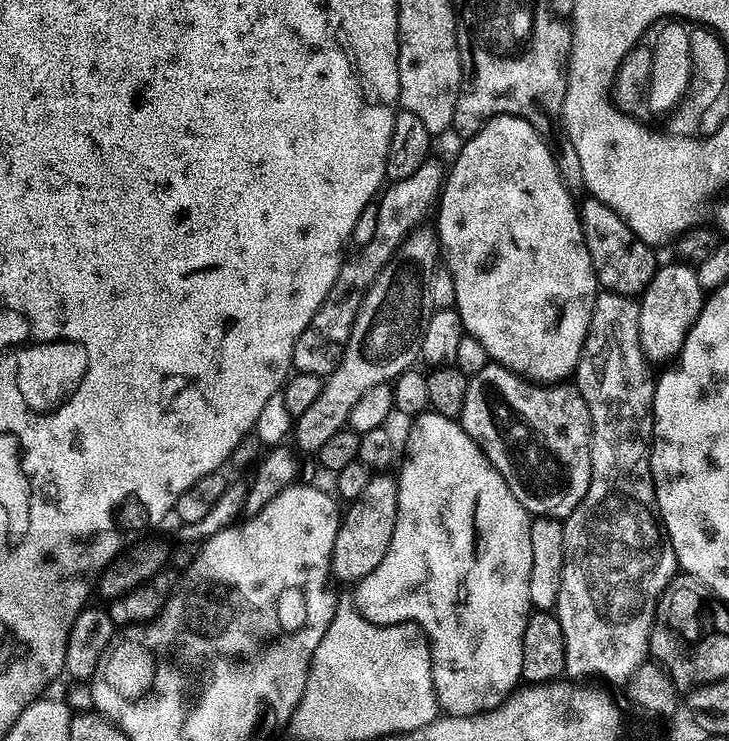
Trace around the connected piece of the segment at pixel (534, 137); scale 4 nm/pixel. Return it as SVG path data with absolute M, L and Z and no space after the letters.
M496 116L493 120L484 121L473 136L465 139L462 150L451 163L452 169L450 167L447 169L446 179L438 197L438 207L434 212L434 215L436 214L434 228L440 237L443 263L454 278L454 290L456 291L454 307L462 318L465 333L478 338L478 342L482 342L482 346L486 346L489 357L495 363L508 368L525 380L539 385L558 385L567 381L576 371L584 343L588 337L588 327L598 295L598 285L594 266L590 262L590 250L586 250L586 242L582 234L577 201L572 201L575 200L573 193L568 191L568 187L558 174L558 166L554 162L552 151L548 149L548 141L542 139L538 130L534 130L534 126L530 126L530 122L526 122L522 118Z

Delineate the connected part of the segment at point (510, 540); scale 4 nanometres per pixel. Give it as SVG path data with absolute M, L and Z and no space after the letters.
M429 410L420 413L411 424L412 429L408 432L408 457L404 460L404 469L398 472L398 514L394 534L390 538L390 550L386 558L382 558L382 562L378 562L378 566L374 566L374 570L370 570L370 574L366 574L358 582L355 587L357 590L354 607L372 624L419 624L432 647L432 685L436 691L439 711L444 714L473 716L479 712L494 710L516 691L522 680L522 634L526 630L528 617L534 611L530 598L530 526L533 517L518 502L502 474L491 464L479 445L467 436L459 422Z

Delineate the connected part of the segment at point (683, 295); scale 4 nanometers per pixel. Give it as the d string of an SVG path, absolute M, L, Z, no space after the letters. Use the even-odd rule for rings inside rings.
M675 262L657 267L654 278L649 282L639 297L640 345L644 357L653 365L675 361L686 342L688 332L694 326L701 308L704 306L706 293L698 286L698 278L693 265L687 262ZM667 360L672 360L668 361Z

